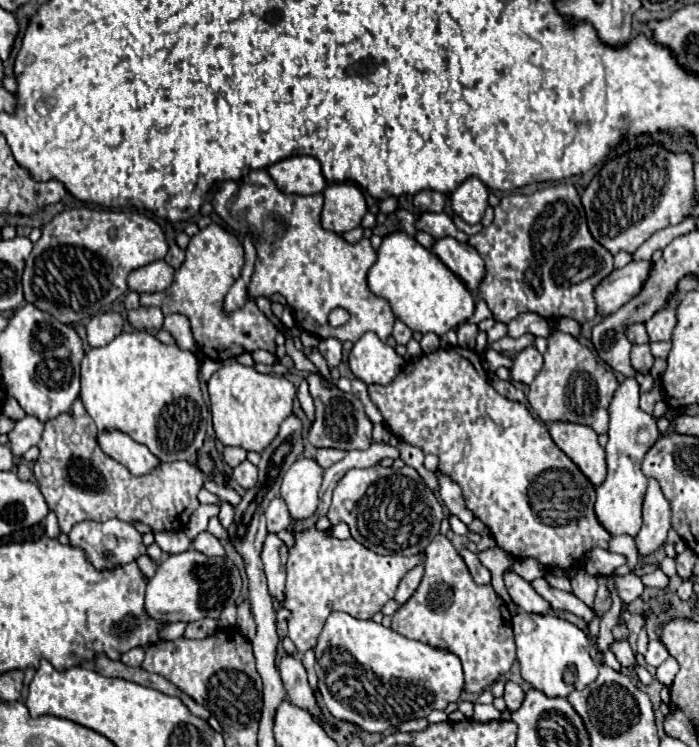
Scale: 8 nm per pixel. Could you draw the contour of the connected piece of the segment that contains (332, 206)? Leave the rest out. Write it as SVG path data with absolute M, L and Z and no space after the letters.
M329 184L325 190L325 206L321 214L321 224L325 230L337 234L349 232L361 226L367 214L365 196L355 184Z

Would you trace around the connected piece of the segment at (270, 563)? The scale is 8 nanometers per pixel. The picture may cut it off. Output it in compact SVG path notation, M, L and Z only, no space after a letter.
M269 534L265 538L265 546L261 552L261 560L265 564L269 594L277 600L285 600L285 560L288 557L288 547L281 538L275 534Z

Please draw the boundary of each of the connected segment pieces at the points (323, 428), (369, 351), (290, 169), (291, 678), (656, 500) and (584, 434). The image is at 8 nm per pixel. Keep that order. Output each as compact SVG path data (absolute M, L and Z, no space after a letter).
M317 374L307 376L311 396L315 400L315 422L309 432L309 442L315 448L339 448L339 450L367 450L371 446L371 420L367 418L363 404L357 396L341 392L339 388L325 388Z
M365 332L365 334L353 344L347 362L349 362L351 372L353 372L359 380L363 380L365 384L389 384L389 382L397 376L397 372L403 368L403 364L405 364L403 356L399 356L389 344L381 342L381 340L377 338L377 334L373 334L373 332Z
M291 156L269 166L277 188L287 194L317 194L327 182L321 172L321 164L313 156Z
M285 656L279 664L279 674L281 674L285 690L287 690L287 700L291 704L307 710L319 724L323 724L321 708L317 704L313 688L309 686L307 672L305 672L305 666L301 664L301 658L299 656Z
M649 478L643 502L643 526L635 536L639 556L651 556L659 546L663 546L669 528L671 528L671 506L663 496L657 480Z
M553 422L549 426L553 442L577 464L577 468L591 480L593 486L599 486L605 480L605 450L597 442L597 434L589 426L571 424L571 422Z

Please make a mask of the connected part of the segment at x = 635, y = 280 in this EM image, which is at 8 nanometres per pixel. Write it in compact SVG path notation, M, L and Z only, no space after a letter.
M633 260L625 268L613 270L597 288L595 300L599 314L613 314L623 304L627 304L637 292L641 292L641 284L645 284L645 276L649 276L649 268L653 262Z

